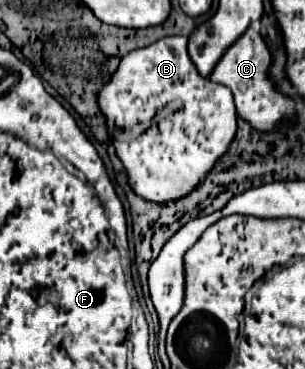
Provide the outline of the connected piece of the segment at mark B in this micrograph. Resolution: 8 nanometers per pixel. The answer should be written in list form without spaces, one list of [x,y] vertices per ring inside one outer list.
[[[185,36],[161,38],[121,58],[117,72],[99,92],[99,108],[107,116],[109,136],[129,172],[131,188],[147,200],[169,202],[189,194],[225,154],[237,128],[237,112],[229,88],[199,76],[187,54]]]

